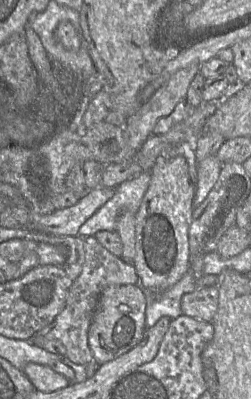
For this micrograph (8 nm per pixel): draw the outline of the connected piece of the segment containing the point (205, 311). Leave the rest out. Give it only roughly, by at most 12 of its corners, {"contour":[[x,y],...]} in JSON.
{"contour":[[217,285],[197,287],[181,299],[182,315],[212,321]]}

